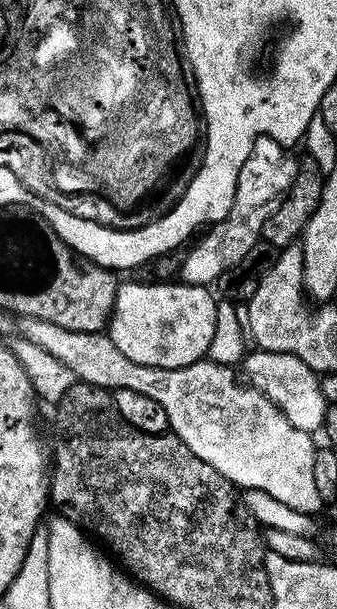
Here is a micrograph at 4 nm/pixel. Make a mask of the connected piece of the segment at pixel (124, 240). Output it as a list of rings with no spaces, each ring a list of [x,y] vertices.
[[[208,161],[204,170],[199,171],[199,179],[191,191],[187,191],[183,203],[177,210],[167,215],[160,222],[154,222],[152,226],[142,226],[143,231],[135,231],[135,235],[127,233],[127,223],[133,223],[133,219],[119,219],[115,223],[107,221],[89,221],[83,216],[73,216],[57,209],[54,205],[40,202],[38,214],[46,218],[48,226],[55,231],[55,235],[67,248],[80,260],[88,259],[89,264],[96,268],[106,268],[114,273],[127,271],[130,267],[139,267],[174,247],[179,247],[198,227],[206,228],[208,225],[221,223],[223,218],[231,212],[235,203],[235,186],[238,185],[243,167],[223,167],[223,175],[215,175],[217,163]]]

